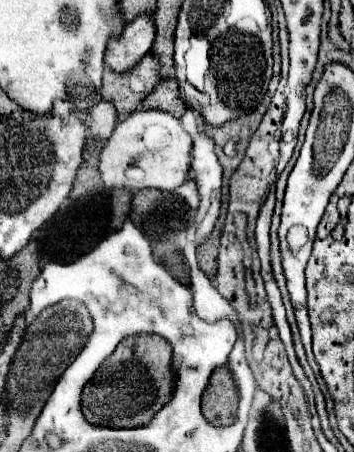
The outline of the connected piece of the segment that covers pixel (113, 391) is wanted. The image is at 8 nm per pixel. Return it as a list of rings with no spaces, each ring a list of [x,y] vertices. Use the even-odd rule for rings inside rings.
[[[155,334],[123,340],[101,364],[83,390],[83,414],[91,424],[109,428],[139,428],[151,422],[173,390],[171,346]]]

